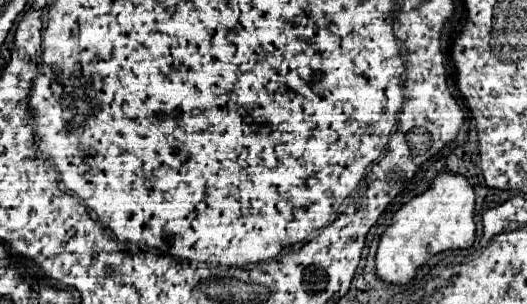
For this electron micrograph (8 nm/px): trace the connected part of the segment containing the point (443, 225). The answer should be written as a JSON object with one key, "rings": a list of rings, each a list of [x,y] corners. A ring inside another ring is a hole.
{"rings":[[[441,174],[431,188],[415,196],[399,212],[395,212],[389,228],[379,238],[375,256],[375,274],[387,284],[405,286],[427,260],[445,250],[465,250],[475,242],[475,192],[463,176]]]}

